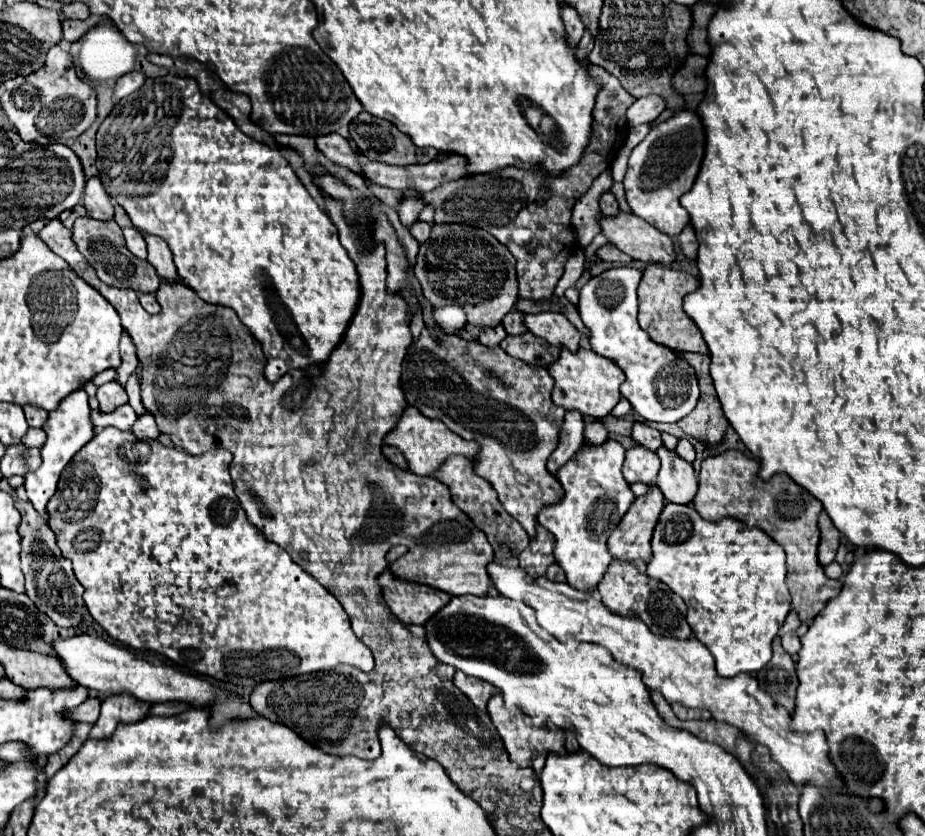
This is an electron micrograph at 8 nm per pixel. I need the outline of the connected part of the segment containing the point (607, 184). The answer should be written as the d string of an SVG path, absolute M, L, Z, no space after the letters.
M603 172L603 176L599 176L591 190L581 196L581 200L577 200L577 204L573 206L573 228L577 232L577 240L579 246L585 248L591 244L591 240L599 234L599 224L597 224L597 216L601 214L599 210L599 196L611 188L611 172Z

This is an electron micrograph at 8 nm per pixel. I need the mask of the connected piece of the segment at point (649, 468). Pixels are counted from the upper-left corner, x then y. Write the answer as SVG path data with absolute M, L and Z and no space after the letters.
M635 446L627 450L627 458L623 464L623 476L629 484L633 482L645 482L653 484L659 472L659 458L655 456L653 450Z

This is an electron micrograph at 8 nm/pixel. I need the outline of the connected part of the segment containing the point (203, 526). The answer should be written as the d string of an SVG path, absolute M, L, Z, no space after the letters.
M103 428L93 436L89 444L85 444L85 448L81 448L81 452L77 452L77 456L73 456L73 460L69 462L69 468L65 468L65 472L61 474L57 492L47 504L47 512L49 512L49 526L57 536L57 544L61 546L61 552L65 558L73 562L73 572L81 582L81 586L85 588L83 600L89 614L105 632L109 632L111 638L119 640L121 644L133 650L161 654L173 660L175 664L179 664L183 670L211 676L241 692L247 692L247 696L255 688L255 684L281 680L297 674L331 670L337 664L349 664L363 672L369 672L373 668L373 654L353 634L349 616L343 612L339 600L315 578L311 578L299 564L295 564L279 544L273 544L271 540L267 540L247 520L247 514L235 496L233 482L229 476L231 458L233 456L225 450L193 456L177 448L165 448L157 440L149 440L149 438L139 440L133 432L123 432L117 428Z

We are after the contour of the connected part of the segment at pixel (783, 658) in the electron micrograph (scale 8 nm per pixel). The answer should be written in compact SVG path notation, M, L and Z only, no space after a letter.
M779 636L773 640L773 658L765 668L757 672L757 680L759 688L765 694L769 694L787 712L793 712L795 692L797 692L797 672L795 672L795 662L783 650Z

